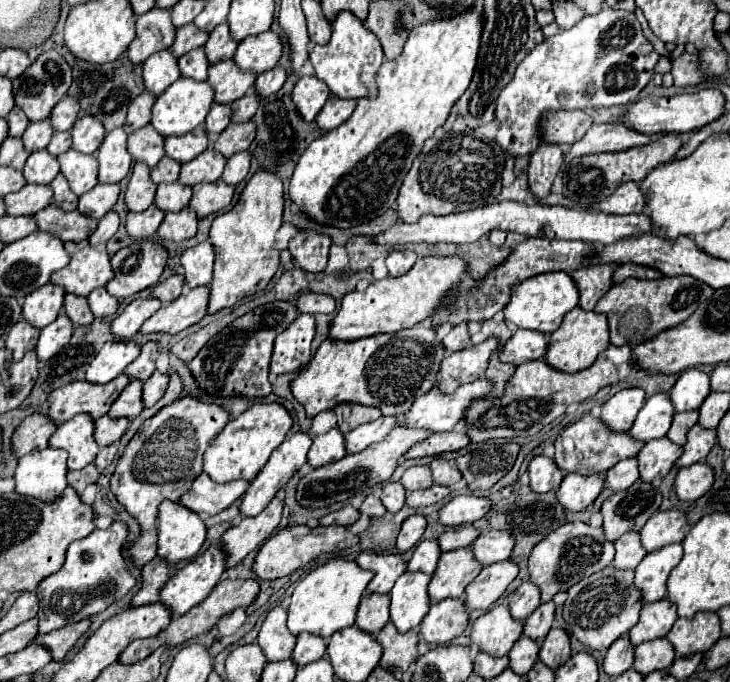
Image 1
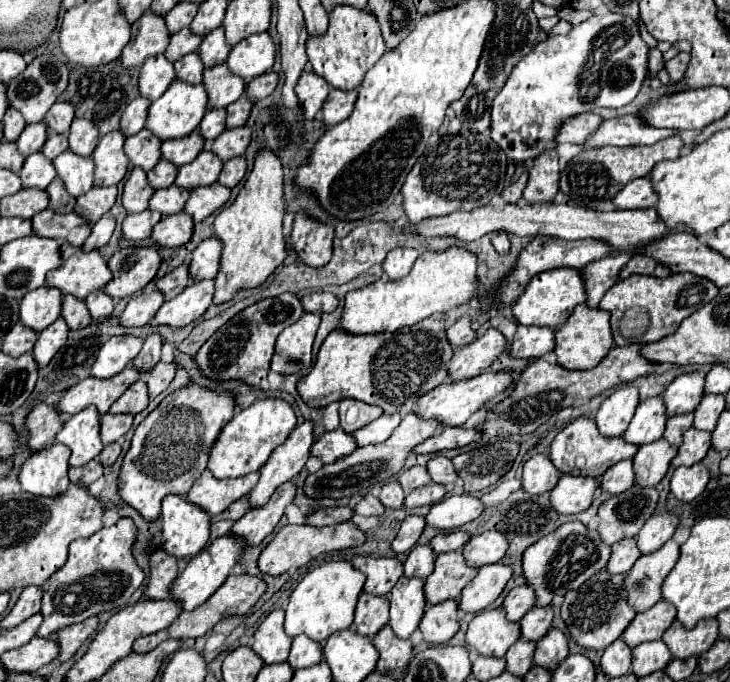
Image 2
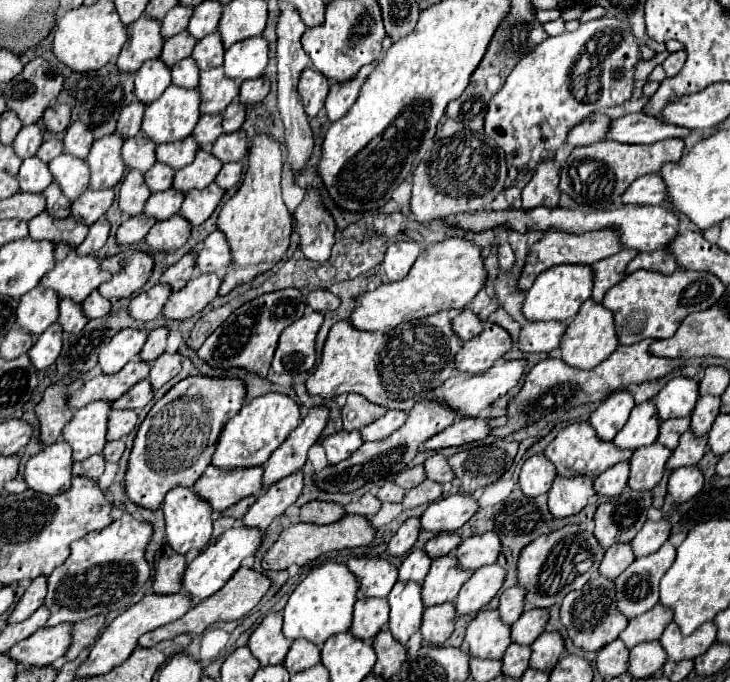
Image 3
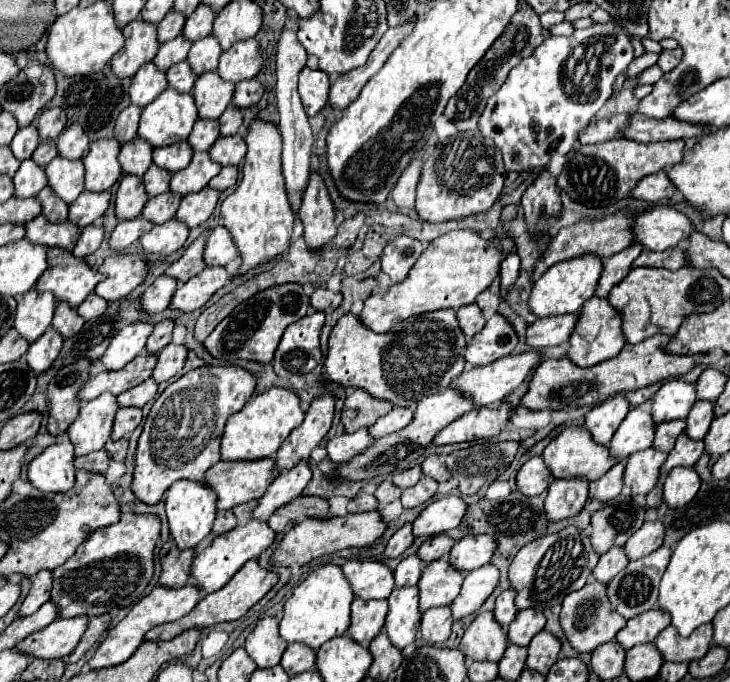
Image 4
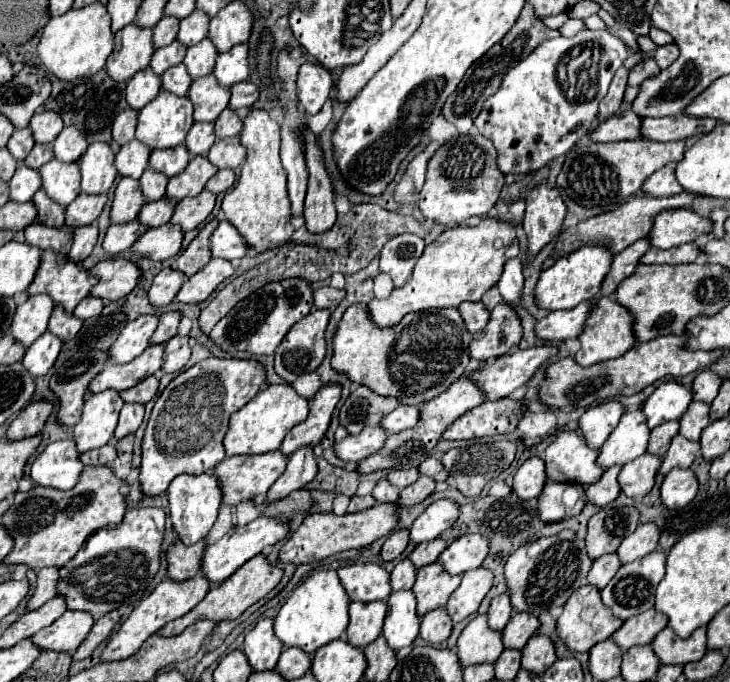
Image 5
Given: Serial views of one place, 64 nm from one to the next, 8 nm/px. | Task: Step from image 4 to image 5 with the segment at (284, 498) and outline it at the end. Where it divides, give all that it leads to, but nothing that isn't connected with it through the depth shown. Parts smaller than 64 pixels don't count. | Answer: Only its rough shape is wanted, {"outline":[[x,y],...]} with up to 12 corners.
{"outline":[[298,448],[286,472],[268,490],[280,500],[304,488],[316,474],[314,450]]}

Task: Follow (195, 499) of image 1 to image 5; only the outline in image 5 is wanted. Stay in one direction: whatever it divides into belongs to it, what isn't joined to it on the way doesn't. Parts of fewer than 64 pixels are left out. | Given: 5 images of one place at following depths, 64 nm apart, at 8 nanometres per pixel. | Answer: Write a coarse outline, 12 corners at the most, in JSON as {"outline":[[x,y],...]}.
{"outline":[[282,450],[230,456],[214,468],[224,502],[266,494],[286,470]]}

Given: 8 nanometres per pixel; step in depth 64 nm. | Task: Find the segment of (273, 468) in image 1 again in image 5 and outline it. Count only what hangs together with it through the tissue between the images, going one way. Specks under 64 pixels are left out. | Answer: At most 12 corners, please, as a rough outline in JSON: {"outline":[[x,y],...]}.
{"outline":[[328,382],[310,400],[310,414],[288,432],[282,452],[316,446],[328,430],[342,386]]}

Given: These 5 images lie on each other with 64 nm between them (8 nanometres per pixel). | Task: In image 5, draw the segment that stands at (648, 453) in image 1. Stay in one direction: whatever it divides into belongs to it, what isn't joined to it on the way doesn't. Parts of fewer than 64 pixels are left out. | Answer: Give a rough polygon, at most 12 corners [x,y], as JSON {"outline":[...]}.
{"outline":[[646,454],[628,462],[618,476],[630,498],[654,486],[662,458]]}

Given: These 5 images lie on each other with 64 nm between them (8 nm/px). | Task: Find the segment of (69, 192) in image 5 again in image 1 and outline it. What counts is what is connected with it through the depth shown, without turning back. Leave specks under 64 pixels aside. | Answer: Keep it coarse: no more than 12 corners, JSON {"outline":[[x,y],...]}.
{"outline":[[68,150],[58,156],[70,190],[82,196],[98,184],[96,158]]}

